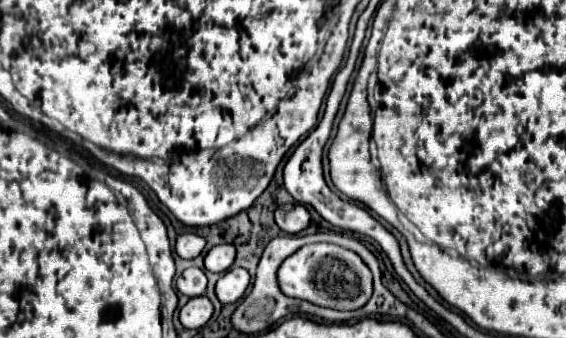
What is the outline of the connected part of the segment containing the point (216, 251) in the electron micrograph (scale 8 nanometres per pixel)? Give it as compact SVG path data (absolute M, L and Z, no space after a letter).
M215 245L205 255L205 269L213 273L227 271L235 261L235 247L233 245Z

